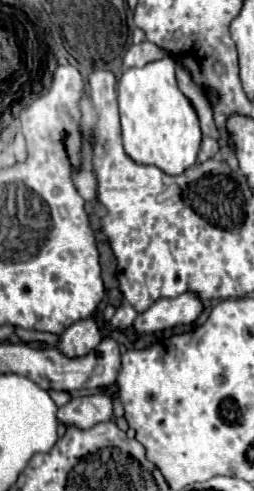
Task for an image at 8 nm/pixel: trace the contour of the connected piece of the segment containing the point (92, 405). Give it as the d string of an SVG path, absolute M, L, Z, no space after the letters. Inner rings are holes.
M91 394L73 398L69 404L59 408L59 420L67 426L91 428L93 424L107 422L113 416L113 404L107 394Z

